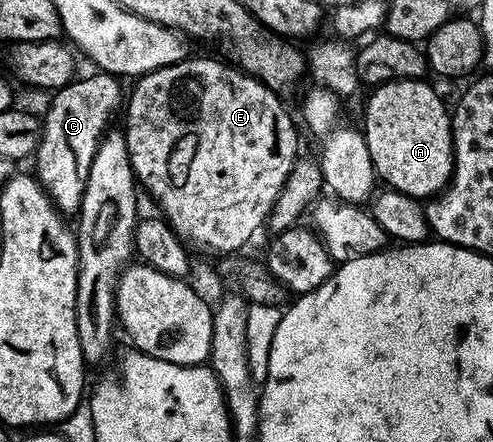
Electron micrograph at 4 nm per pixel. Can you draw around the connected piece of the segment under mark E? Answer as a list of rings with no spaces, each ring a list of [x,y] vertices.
[[[188,56],[177,64],[162,66],[153,72],[144,74],[142,78],[132,85],[135,87],[129,90],[129,97],[125,102],[125,110],[127,106],[125,133],[127,135],[127,147],[131,157],[131,166],[135,169],[138,185],[142,189],[144,186],[155,197],[156,204],[163,209],[160,210],[162,217],[170,222],[175,235],[192,247],[194,247],[193,245],[208,246],[209,249],[223,254],[222,256],[231,256],[236,252],[242,251],[239,249],[258,232],[259,225],[262,222],[264,225],[270,219],[271,208],[275,205],[277,196],[281,192],[281,188],[285,184],[285,180],[300,154],[299,134],[295,131],[295,122],[291,119],[290,112],[283,107],[284,99],[280,95],[274,94],[258,78],[239,69],[238,65],[224,62],[218,62],[215,58],[194,58],[194,56]]]

